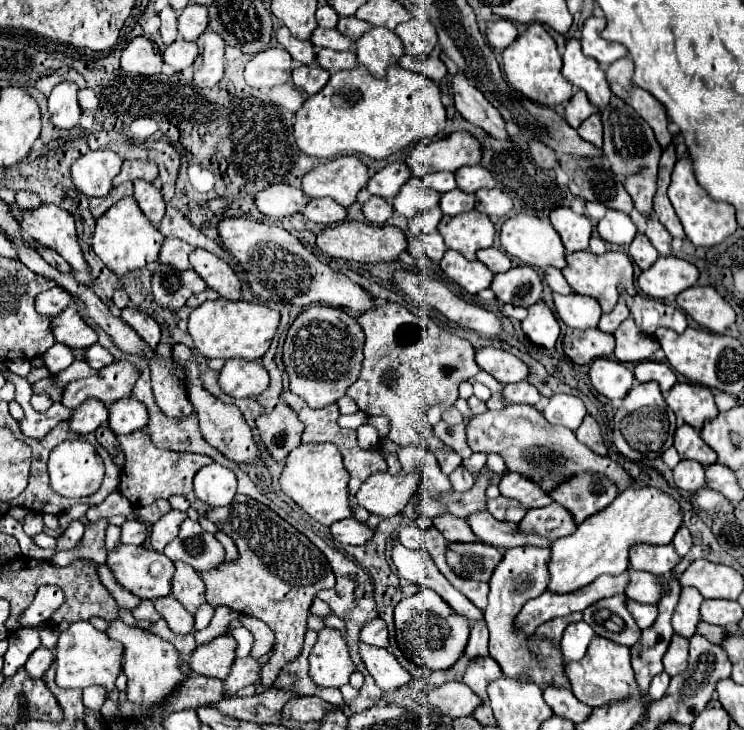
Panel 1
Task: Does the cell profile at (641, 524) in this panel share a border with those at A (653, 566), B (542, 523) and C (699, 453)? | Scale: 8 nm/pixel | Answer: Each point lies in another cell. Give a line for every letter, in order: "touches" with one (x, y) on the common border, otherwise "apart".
A: touches (644, 542)
B: touches (567, 535)
C: apart

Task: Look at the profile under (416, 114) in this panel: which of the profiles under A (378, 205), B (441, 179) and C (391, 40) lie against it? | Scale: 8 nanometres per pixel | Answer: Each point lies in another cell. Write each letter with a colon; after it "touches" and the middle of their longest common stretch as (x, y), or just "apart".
A: apart
B: apart
C: touches (377, 76)

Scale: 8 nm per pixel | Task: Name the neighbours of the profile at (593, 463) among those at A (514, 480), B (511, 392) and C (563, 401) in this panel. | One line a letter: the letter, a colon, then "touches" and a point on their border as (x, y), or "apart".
A: touches (531, 479)
B: touches (520, 403)
C: touches (556, 425)

